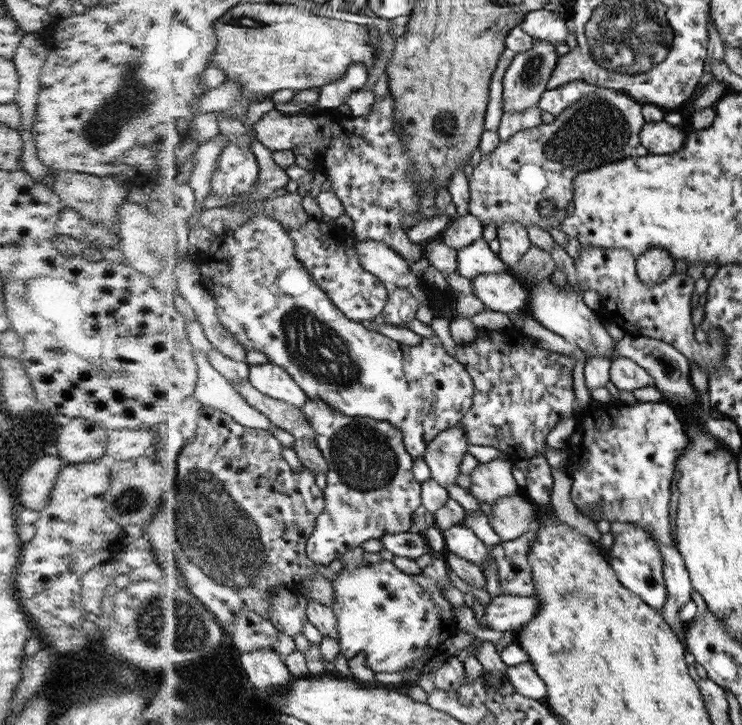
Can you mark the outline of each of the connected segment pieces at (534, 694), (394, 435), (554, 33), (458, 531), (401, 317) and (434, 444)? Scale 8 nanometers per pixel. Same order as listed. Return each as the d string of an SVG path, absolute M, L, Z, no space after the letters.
M524 662L517 666L510 666L506 670L508 680L524 697L533 700L545 699L547 696L546 685L536 673L535 667L530 662Z
M310 398L303 408L316 429L318 446L324 451L329 463L327 474L327 507L318 520L318 528L310 537L308 555L313 561L329 565L344 558L352 549L362 547L372 539L383 539L386 535L410 532L412 512L420 506L420 483L412 476L412 453L408 451L404 431L392 421L370 417L348 416L334 409L324 399Z
M545 8L527 12L522 30L533 39L544 39L553 45L558 42L566 42L568 28L566 27L566 14L562 11L550 11Z
M464 522L443 530L442 535L446 541L447 552L474 562L479 567L490 560L491 548L484 544Z
M396 287L392 289L383 317L390 325L408 328L408 323L415 320L418 309L418 300L412 297L412 291L404 287Z
M460 426L440 432L428 443L423 458L430 468L430 478L442 486L456 484L460 463L468 453L468 438Z

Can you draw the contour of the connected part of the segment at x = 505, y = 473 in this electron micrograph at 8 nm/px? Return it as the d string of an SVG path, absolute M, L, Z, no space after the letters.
M495 459L488 464L478 464L470 476L470 492L482 503L491 506L504 496L512 496L518 490L516 480L512 478L512 462Z

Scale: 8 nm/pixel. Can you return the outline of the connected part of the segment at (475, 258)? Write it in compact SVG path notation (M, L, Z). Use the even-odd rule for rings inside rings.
M480 237L476 242L458 252L458 271L464 278L472 280L480 274L498 273L508 270L508 266L494 254L488 242Z

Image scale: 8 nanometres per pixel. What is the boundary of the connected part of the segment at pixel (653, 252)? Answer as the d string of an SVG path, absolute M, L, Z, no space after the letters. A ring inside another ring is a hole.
M650 248L647 252L640 254L636 272L639 273L642 283L654 285L672 276L675 272L674 268L675 260L668 250Z

